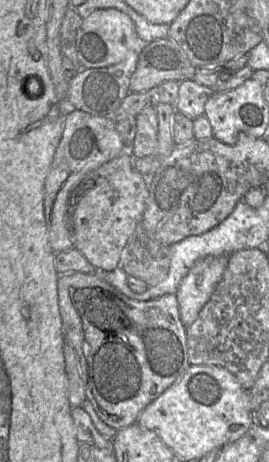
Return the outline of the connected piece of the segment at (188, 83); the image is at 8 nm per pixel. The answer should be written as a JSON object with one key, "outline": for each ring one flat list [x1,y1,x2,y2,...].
{"outline":[[192,79,184,80,179,84,175,110,194,120,204,115,205,103,213,93,212,88,200,85]]}

